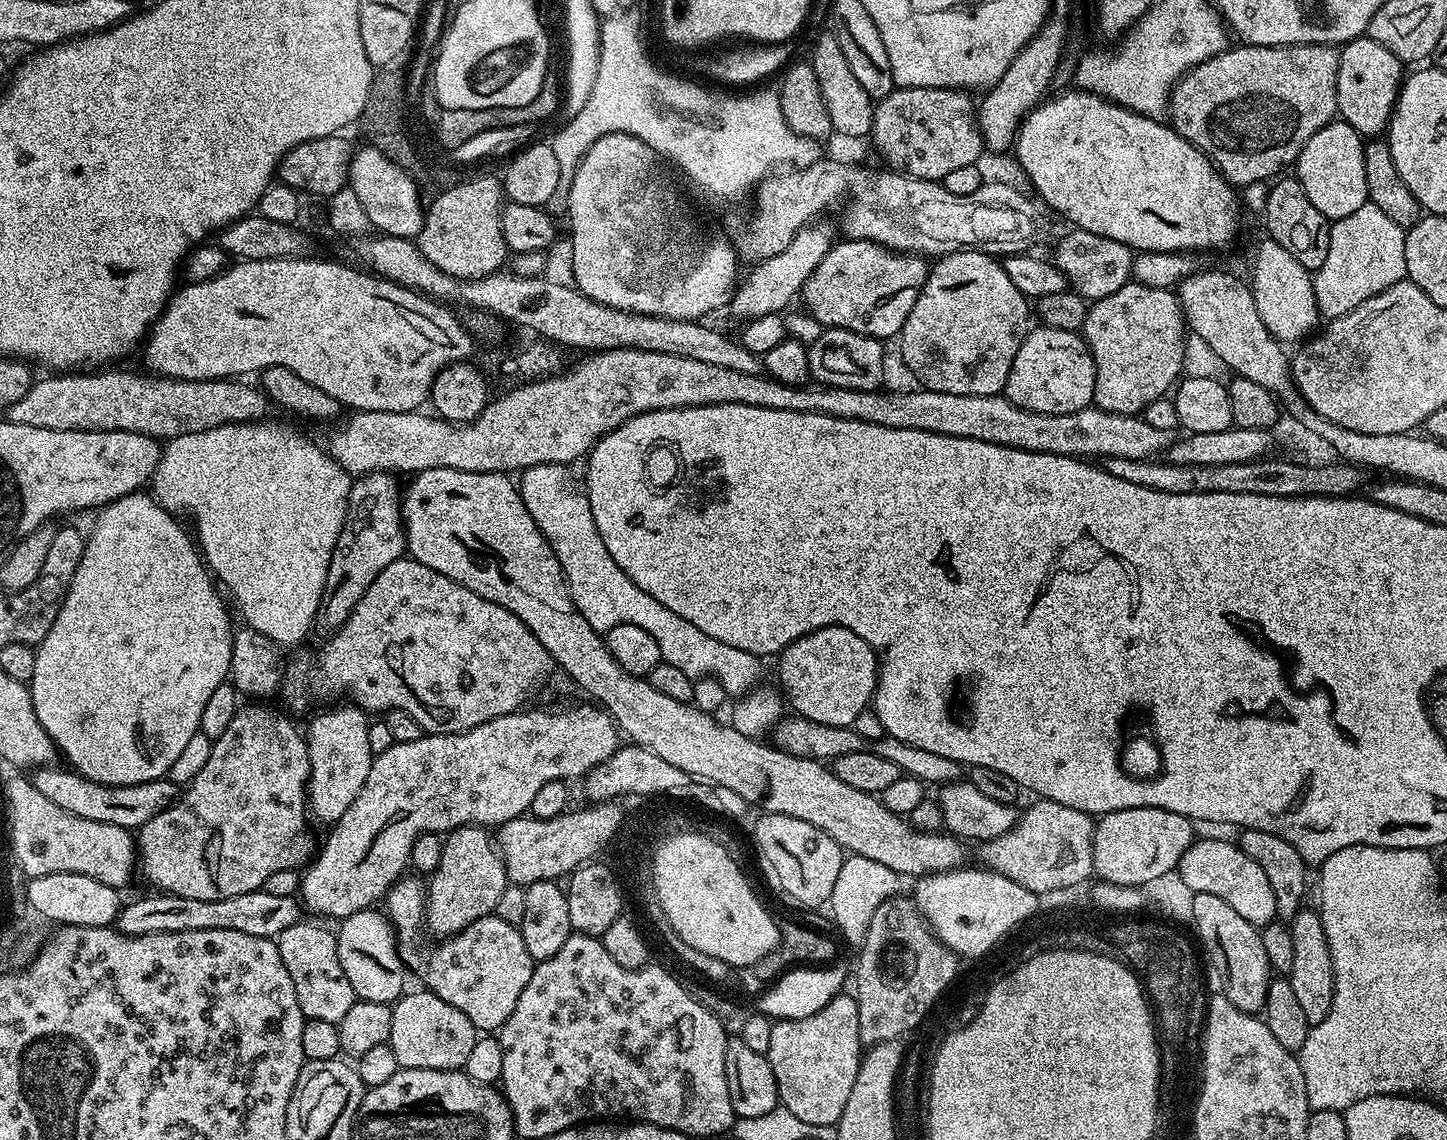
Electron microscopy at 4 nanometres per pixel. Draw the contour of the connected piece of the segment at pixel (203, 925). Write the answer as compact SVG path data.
M159 890L151 894L153 896L140 896L129 904L127 901L121 907L114 925L116 931L127 936L141 936L186 930L238 930L242 934L275 938L282 930L286 930L286 926L294 926L301 919L296 896L279 896L263 890L217 900L182 898Z

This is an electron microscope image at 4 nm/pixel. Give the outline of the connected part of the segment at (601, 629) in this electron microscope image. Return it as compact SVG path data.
M539 464L521 473L518 487L523 504L535 524L542 529L562 566L570 598L574 606L578 606L578 614L582 614L592 629L601 634L607 634L619 624L642 626L642 630L658 642L663 663L678 666L682 674L693 678L713 672L717 682L733 698L743 697L760 676L761 661L758 657L746 654L746 650L737 650L735 646L726 646L726 642L718 642L718 638L710 638L710 634L698 630L698 626L686 622L686 618L674 614L674 610L666 610L666 606L650 598L646 590L638 590L618 562L610 558L610 550L606 550L606 542L602 542L602 534L594 523L588 497L572 488L567 472L565 465Z

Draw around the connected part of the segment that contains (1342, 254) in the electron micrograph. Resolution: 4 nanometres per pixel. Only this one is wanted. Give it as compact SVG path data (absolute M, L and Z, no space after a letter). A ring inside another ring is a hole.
M1363 204L1346 218L1333 221L1329 232L1330 248L1327 250L1326 261L1313 275L1321 317L1333 320L1345 316L1362 302L1407 277L1405 229L1391 221L1378 206Z

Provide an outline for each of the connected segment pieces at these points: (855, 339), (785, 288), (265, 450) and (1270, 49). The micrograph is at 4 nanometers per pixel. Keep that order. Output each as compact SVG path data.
M824 328L820 337L808 344L809 377L826 388L857 388L874 392L884 380L885 345L873 336L863 336L845 328Z
M824 218L806 224L794 234L790 246L782 250L782 254L774 254L774 258L766 258L753 263L752 273L748 277L739 281L738 287L733 291L730 301L730 309L736 316L751 318L754 316L765 316L775 312L783 313L784 307L792 299L799 297L804 290L804 284L814 274L818 262L826 258L826 254L831 250L834 243L832 228L824 221Z
M271 418L253 420L246 424L226 424L212 430L202 430L198 434L186 434L175 436L163 445L160 454L160 467L150 481L150 492L156 503L164 507L167 512L181 514L189 512L196 523L194 540L199 551L204 557L204 563L208 565L213 577L225 589L236 595L236 604L240 612L245 616L247 627L253 628L273 640L276 645L296 644L308 631L313 631L318 614L318 602L320 591L326 582L326 570L330 566L330 558L334 546L338 542L338 534L342 534L342 526L346 522L346 510L348 499L352 489L353 477L336 460L328 455L323 447L320 448L312 440L307 440L300 432L291 432L284 424L275 424Z
M1330 44L1229 46L1181 76L1172 88L1167 115L1173 130L1208 157L1229 184L1263 185L1279 177L1283 168L1291 169L1302 146L1306 146L1322 126L1337 119L1339 61L1339 51Z

